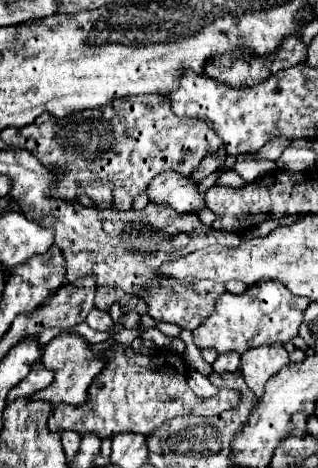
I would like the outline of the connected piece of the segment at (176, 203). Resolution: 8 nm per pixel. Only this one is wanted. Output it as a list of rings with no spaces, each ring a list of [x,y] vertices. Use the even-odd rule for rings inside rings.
[[[164,171],[160,173],[148,187],[150,201],[172,207],[176,211],[200,211],[206,207],[204,195],[198,189],[198,181],[194,181],[188,175],[180,175],[176,171]]]

